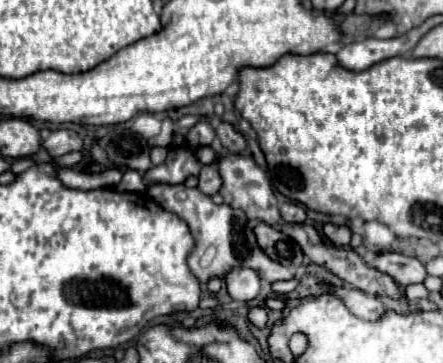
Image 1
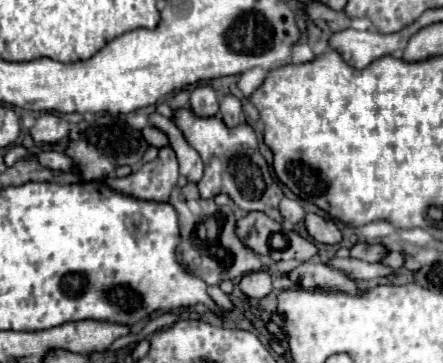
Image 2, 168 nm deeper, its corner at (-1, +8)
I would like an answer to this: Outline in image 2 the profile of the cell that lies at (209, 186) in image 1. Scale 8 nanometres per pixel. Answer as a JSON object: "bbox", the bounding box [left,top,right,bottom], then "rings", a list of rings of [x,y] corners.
{"bbox":[150,112,204,182],"rings":[[[158,112],[150,114],[150,120],[152,120],[152,124],[156,128],[160,128],[162,132],[168,134],[170,146],[176,152],[178,162],[180,162],[180,174],[184,174],[190,182],[198,182],[202,178],[202,174],[204,174],[204,164],[202,164],[200,154],[186,142],[184,134],[178,130],[178,126],[172,120],[164,118]]]}

